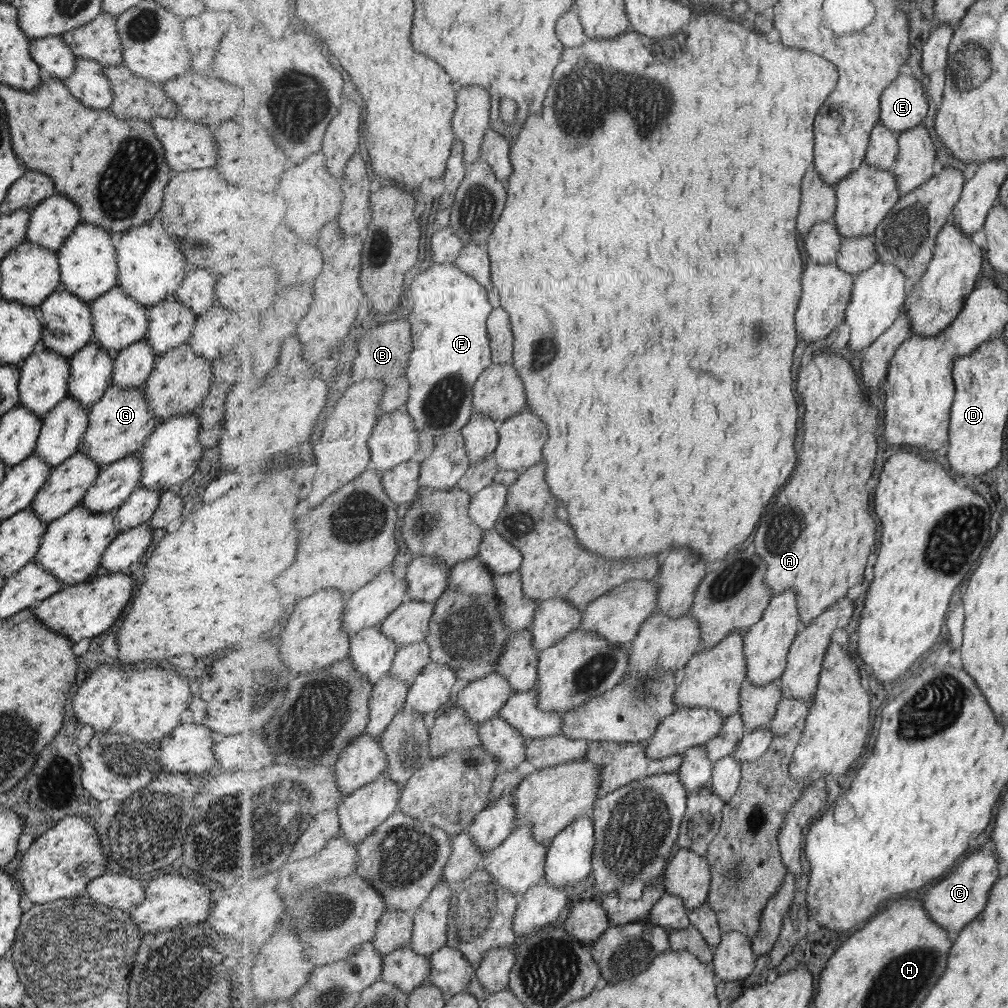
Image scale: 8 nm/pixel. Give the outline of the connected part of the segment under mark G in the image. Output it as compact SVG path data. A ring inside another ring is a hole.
M109 386L97 402L88 407L88 425L79 441L77 451L90 456L94 463L104 468L124 456L136 454L156 423L157 418L150 412L141 389Z

